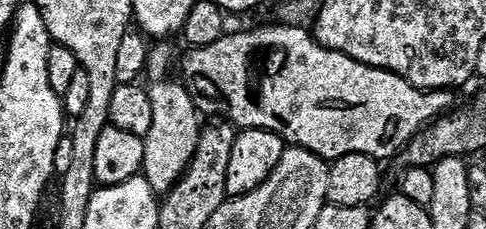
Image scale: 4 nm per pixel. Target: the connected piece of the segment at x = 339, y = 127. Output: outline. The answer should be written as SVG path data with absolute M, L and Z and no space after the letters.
M279 23L280 25L272 25L269 29L256 29L253 33L243 31L240 33L230 33L222 39L218 39L218 43L210 43L210 47L198 47L197 49L189 48L188 54L184 57L184 77L182 76L183 85L188 88L190 99L194 99L197 109L208 119L223 119L227 124L235 125L237 130L245 129L265 129L271 133L277 133L285 143L297 149L308 149L311 153L324 158L325 161L331 163L337 161L342 155L354 155L361 153L362 155L370 155L375 157L377 161L387 162L387 157L403 154L404 150L414 140L420 136L433 121L445 116L453 108L452 96L448 91L425 91L414 87L406 79L402 79L397 73L391 73L385 69L375 69L369 65L358 63L354 59L350 59L346 55L342 55L333 49L322 47L316 42L315 36L311 32L308 33L296 23Z

